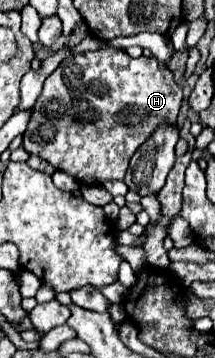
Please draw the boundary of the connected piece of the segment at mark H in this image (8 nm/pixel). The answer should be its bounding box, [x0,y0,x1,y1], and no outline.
[23,47,183,185]

